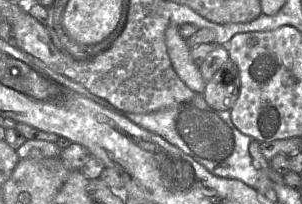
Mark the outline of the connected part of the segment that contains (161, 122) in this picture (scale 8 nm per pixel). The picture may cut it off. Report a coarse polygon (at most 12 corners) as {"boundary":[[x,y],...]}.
{"boundary":[[34,63],[68,88],[161,136],[218,177],[254,187],[252,138],[203,94],[128,113]]}

